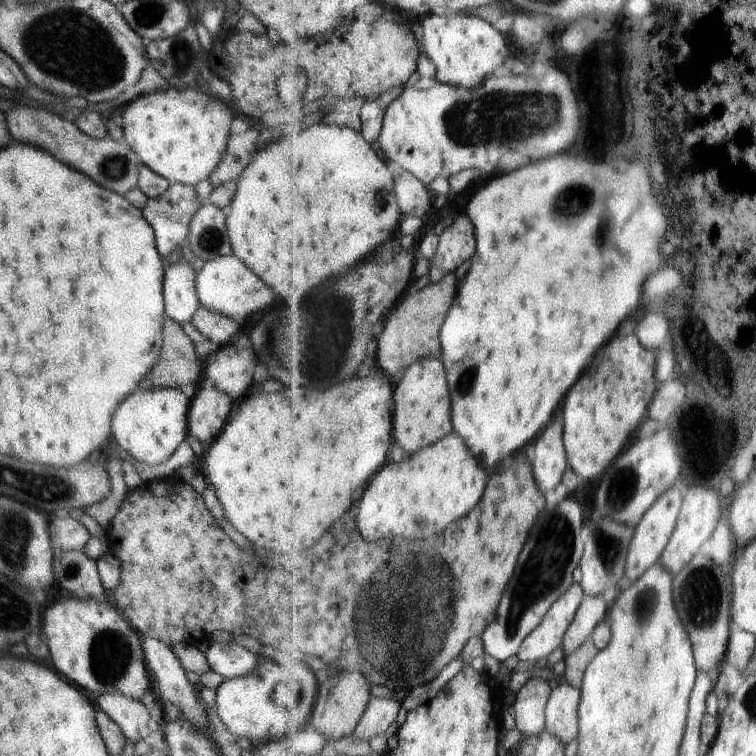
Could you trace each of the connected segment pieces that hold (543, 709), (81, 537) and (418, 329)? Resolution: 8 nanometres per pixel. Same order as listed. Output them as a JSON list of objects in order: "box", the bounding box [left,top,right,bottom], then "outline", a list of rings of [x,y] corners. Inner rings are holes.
[{"box":[513,678,553,739],"outline":[[[530,678],[517,694],[513,716],[525,739],[540,735],[547,729],[547,710],[551,697],[553,690],[550,682],[540,678]]]},{"box":[49,517,90,551],"outline":[[[50,517],[49,532],[51,537],[58,539],[63,551],[78,550],[83,551],[84,546],[90,540],[90,532],[80,520],[68,517],[57,518]]]},{"box":[379,272,458,384],"outline":[[[451,272],[440,282],[431,281],[420,291],[412,291],[395,307],[391,317],[381,328],[379,333],[379,360],[380,366],[384,368],[385,374],[390,380],[396,380],[396,384],[407,373],[407,370],[415,362],[424,357],[443,358],[443,344],[441,330],[449,316],[449,312],[457,301],[458,296],[458,274]]]}]

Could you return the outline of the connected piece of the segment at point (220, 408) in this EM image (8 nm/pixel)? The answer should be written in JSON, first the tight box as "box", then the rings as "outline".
{"box":[188,377,233,445],"outline":[[[202,377],[188,412],[188,435],[194,436],[202,445],[214,443],[228,421],[233,402]]]}

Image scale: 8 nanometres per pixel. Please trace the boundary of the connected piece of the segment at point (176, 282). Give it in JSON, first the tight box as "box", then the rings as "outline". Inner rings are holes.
{"box":[163,259,201,325],"outline":[[[183,259],[165,270],[163,279],[165,315],[180,325],[191,323],[194,314],[201,307],[195,288],[195,276],[196,272]]]}

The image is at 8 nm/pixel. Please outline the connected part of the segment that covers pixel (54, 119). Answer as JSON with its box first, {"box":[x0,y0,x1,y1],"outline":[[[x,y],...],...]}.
{"box":[4,102,141,196],"outline":[[[23,102],[14,105],[4,114],[9,134],[16,142],[29,143],[48,150],[58,160],[88,174],[94,182],[120,196],[137,187],[141,161],[125,143],[117,142],[108,136],[102,139],[89,138],[69,118],[28,107]]]}

